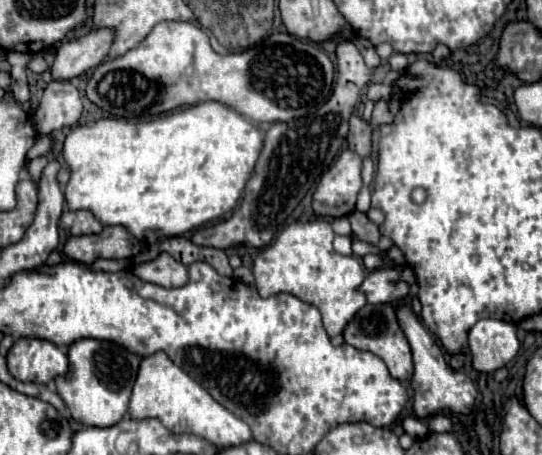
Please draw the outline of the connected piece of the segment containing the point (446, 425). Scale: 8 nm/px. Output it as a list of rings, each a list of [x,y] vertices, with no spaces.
[[[433,415],[429,419],[429,427],[431,427],[431,431],[439,431],[439,433],[453,431],[453,423],[445,415]]]

